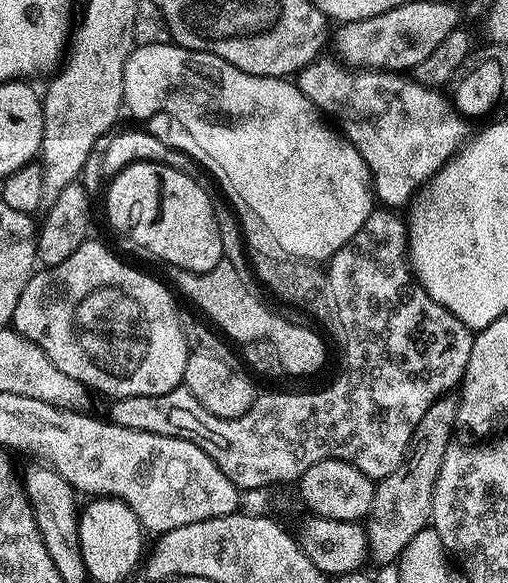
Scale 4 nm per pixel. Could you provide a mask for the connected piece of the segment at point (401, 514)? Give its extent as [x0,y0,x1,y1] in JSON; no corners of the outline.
[367,394,459,566]

